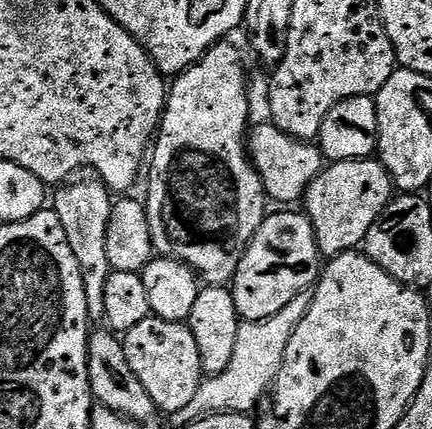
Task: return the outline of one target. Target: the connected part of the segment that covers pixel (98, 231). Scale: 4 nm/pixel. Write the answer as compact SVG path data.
M90 178L83 184L67 182L57 189L52 196L52 211L60 218L60 226L64 226L64 234L68 234L68 246L72 246L72 254L76 254L76 262L80 266L80 274L84 278L84 294L88 298L88 314L91 321L105 321L104 286L111 274L108 262L108 226L110 215L114 212L112 193L101 180Z

